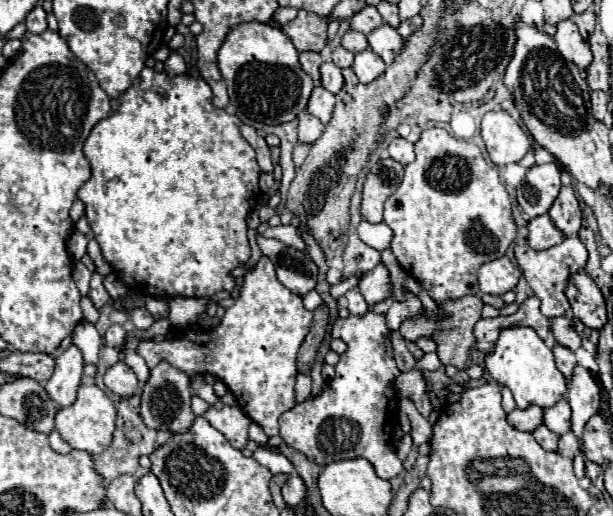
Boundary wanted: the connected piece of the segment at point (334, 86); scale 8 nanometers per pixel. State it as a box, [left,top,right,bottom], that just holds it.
[320,63,344,93]

